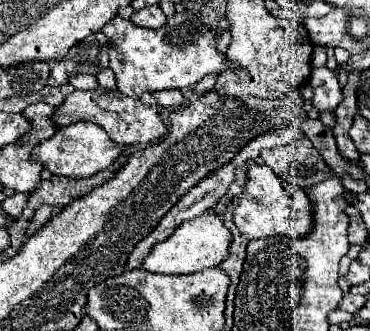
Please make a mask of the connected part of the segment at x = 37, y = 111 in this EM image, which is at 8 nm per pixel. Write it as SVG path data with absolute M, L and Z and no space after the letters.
M39 102L39 104L23 110L23 116L31 122L33 130L37 130L37 138L33 138L33 142L47 140L47 138L53 134L55 124L49 122L49 120L51 120L49 116L51 116L53 112L55 112L55 108L49 106L49 104L43 104L43 102Z

